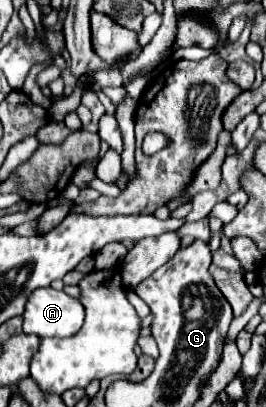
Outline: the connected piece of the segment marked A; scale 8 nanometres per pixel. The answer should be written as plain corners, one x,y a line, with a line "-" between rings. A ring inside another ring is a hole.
51,286
37,288
25,306
25,332
41,338
67,338
73,336
85,322
85,306

